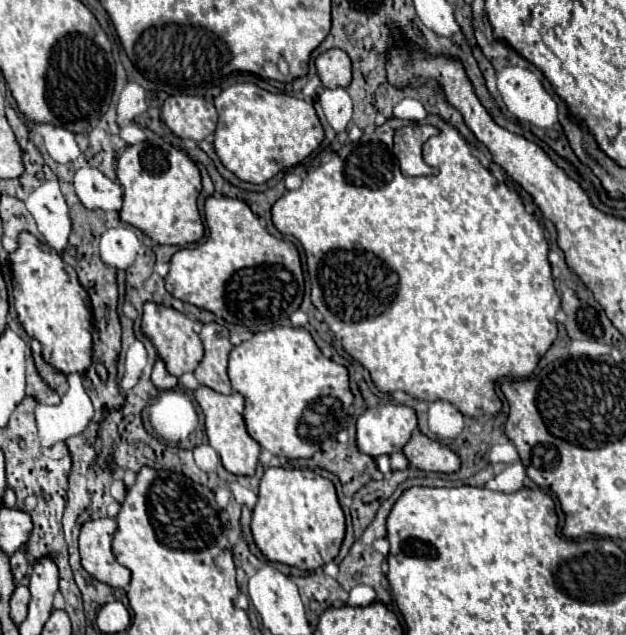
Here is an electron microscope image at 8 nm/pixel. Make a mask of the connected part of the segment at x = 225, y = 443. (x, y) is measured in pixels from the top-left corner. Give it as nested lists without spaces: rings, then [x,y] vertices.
[[[198,387],[194,391],[198,405],[202,407],[204,415],[206,415],[206,435],[210,445],[218,451],[226,471],[234,473],[234,475],[254,475],[256,465],[258,465],[258,457],[260,457],[260,445],[248,435],[242,413],[244,413],[244,397],[240,393],[232,393],[232,395],[222,395],[216,393],[210,387]]]

